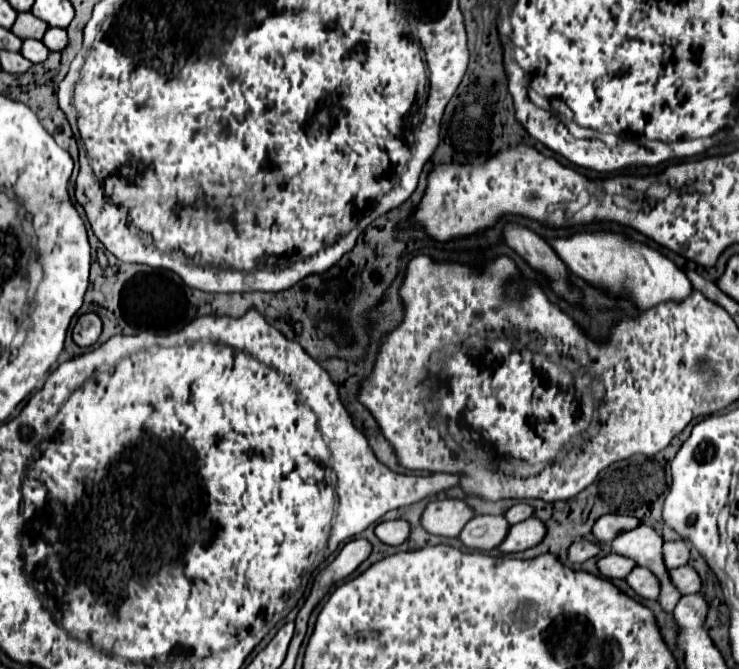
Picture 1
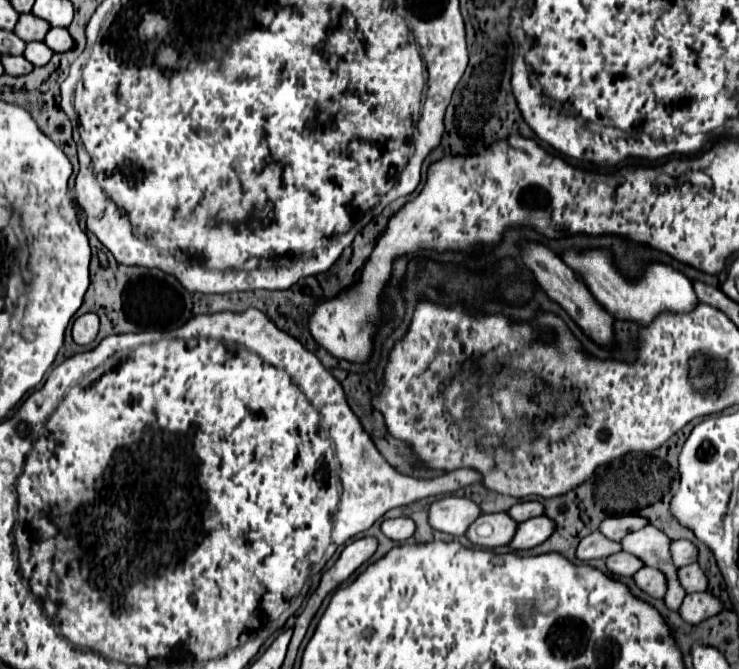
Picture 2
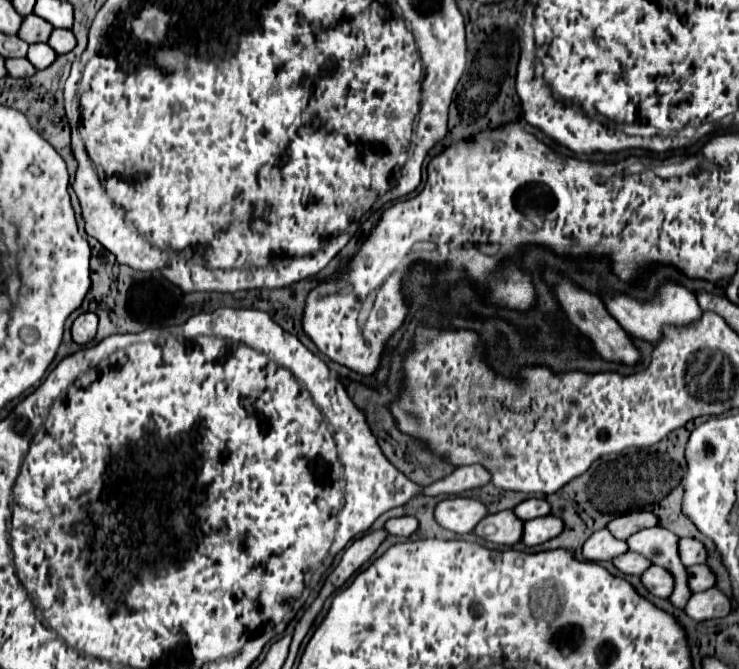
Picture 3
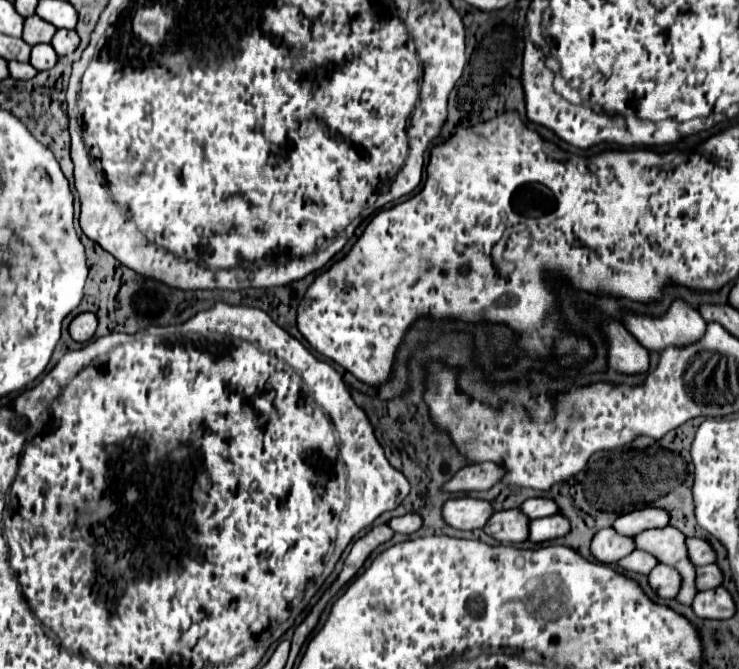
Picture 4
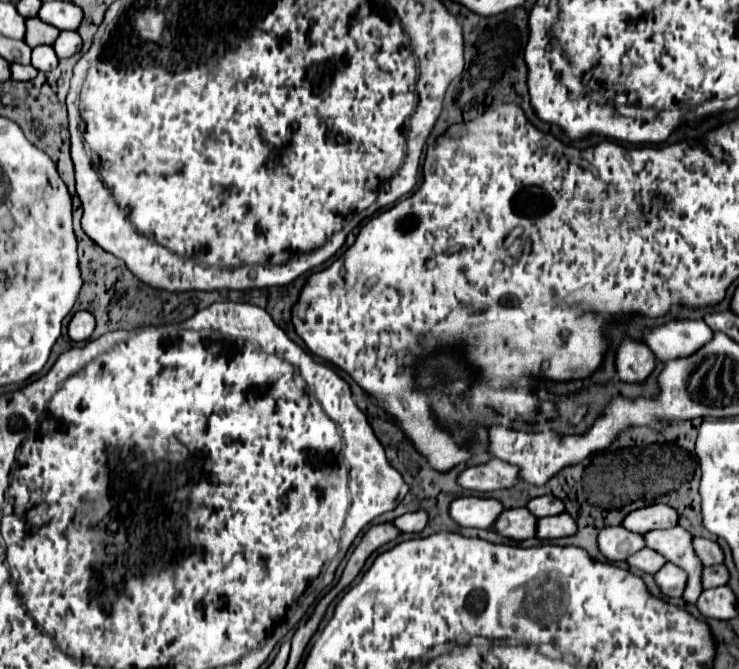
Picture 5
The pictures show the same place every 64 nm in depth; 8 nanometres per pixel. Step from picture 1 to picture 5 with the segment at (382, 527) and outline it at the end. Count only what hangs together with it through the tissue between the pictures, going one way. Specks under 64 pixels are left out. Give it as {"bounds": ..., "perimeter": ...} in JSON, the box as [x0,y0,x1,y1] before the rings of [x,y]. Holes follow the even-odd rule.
{"bounds":[392,512,428,532],"perimeter":[[[410,512],[410,514],[404,514],[400,518],[396,518],[392,524],[400,530],[400,532],[420,532],[428,522],[428,516],[426,512]]]}

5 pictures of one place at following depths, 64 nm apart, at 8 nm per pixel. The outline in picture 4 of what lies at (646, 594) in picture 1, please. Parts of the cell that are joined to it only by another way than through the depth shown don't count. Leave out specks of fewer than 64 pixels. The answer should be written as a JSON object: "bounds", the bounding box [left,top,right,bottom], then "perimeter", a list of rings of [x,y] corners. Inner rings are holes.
{"bounds":[648,564,680,598],"perimeter":[[[658,564],[648,574],[648,584],[660,598],[674,598],[680,590],[680,574],[666,564]]]}

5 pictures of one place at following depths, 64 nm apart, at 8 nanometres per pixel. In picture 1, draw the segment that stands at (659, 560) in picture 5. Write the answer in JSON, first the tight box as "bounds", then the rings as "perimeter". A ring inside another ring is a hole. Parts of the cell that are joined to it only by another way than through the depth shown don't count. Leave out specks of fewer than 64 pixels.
{"bounds":[598,554,636,580],"perimeter":[[[608,554],[598,560],[598,572],[608,580],[624,578],[634,566],[636,566],[634,560],[630,560],[626,556],[618,556],[618,554]]]}

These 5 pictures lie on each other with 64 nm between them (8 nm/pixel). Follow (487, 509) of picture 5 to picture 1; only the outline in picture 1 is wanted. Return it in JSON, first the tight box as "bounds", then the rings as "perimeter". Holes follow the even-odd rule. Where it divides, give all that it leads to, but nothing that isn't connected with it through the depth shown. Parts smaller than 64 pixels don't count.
{"bounds":[420,500,472,538],"perimeter":[[[434,500],[426,506],[420,524],[428,534],[456,538],[472,516],[472,508],[462,500]]]}

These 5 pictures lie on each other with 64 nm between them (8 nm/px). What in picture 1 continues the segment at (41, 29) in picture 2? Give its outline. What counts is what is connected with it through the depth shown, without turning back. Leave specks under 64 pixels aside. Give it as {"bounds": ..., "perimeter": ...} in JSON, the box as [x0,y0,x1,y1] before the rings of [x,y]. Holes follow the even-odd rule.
{"bounds":[12,12,48,40],"perimeter":[[[32,12],[18,14],[18,18],[16,18],[14,26],[12,26],[12,32],[18,38],[22,38],[22,40],[26,40],[26,38],[42,40],[42,36],[44,36],[46,30],[48,30],[48,24],[44,20],[40,20],[40,18],[36,18]]]}

